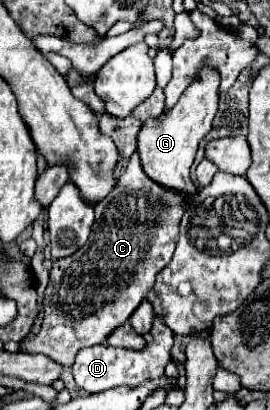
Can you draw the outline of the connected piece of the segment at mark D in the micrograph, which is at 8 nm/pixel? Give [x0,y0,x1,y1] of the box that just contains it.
[72,316,174,392]

